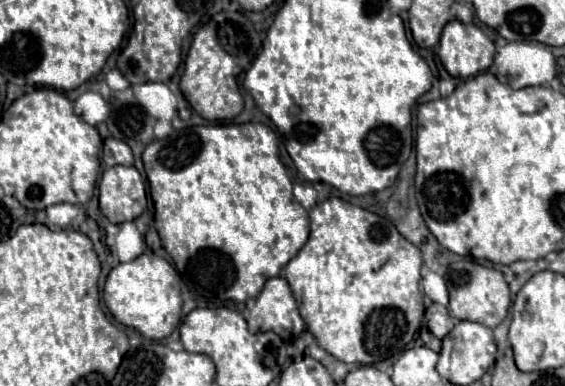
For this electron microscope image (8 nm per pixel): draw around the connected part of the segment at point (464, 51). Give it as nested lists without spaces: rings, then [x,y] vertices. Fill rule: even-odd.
[[[457,19],[443,27],[439,41],[439,59],[453,77],[473,77],[491,67],[495,57],[493,41],[477,27]]]

